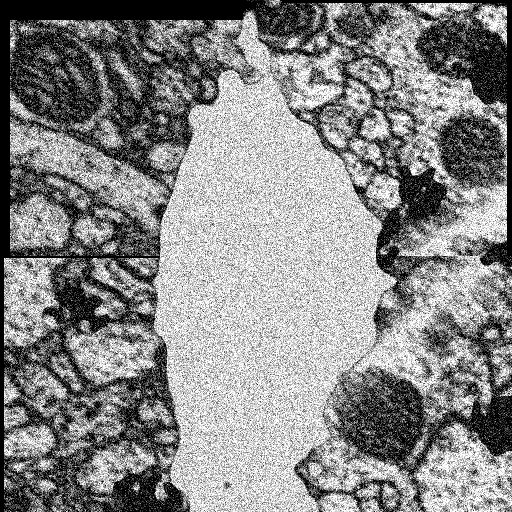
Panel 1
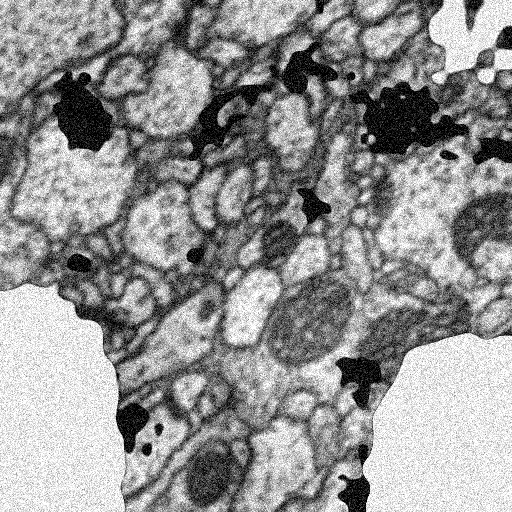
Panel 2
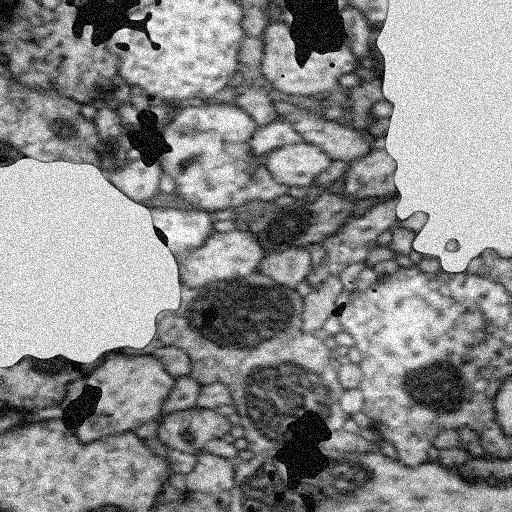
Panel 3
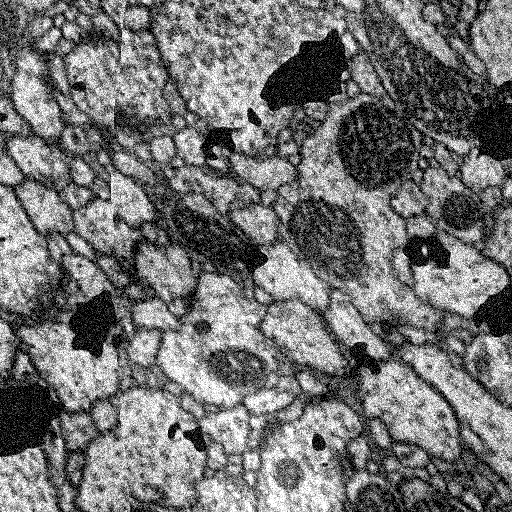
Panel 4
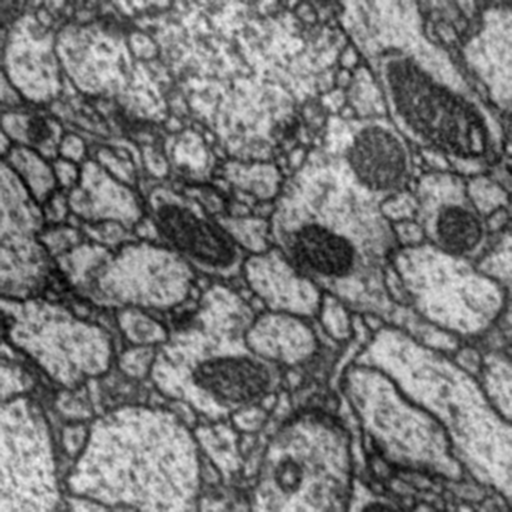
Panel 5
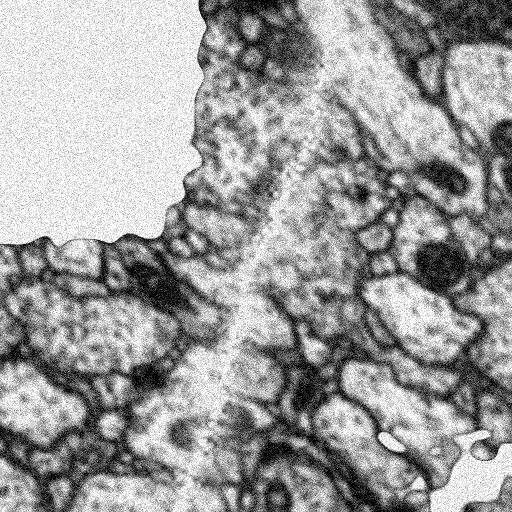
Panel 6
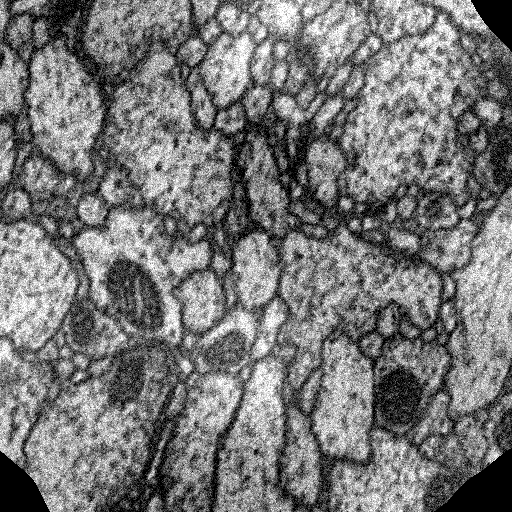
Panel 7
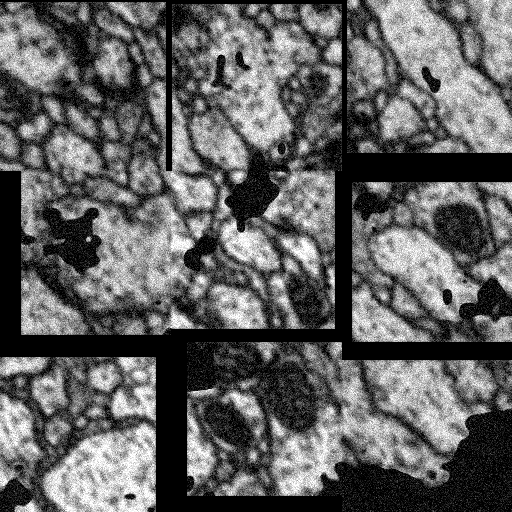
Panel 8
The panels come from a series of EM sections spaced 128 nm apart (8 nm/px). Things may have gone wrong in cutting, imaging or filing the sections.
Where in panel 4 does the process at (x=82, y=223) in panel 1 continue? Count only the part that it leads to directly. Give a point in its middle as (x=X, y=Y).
(x=341, y=315)

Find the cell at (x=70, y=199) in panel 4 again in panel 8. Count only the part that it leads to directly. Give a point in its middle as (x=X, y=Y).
(x=33, y=156)

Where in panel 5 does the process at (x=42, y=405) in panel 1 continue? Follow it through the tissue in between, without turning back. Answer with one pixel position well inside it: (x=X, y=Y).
(x=136, y=362)

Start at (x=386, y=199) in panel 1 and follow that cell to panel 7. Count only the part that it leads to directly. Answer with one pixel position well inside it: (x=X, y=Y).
(x=435, y=421)

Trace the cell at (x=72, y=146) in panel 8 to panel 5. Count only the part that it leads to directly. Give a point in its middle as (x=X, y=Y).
(x=98, y=197)

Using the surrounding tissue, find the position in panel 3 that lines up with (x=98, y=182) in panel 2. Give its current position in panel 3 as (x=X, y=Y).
(x=187, y=66)

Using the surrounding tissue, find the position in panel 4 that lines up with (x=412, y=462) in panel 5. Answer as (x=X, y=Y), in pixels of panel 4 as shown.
(x=412, y=446)

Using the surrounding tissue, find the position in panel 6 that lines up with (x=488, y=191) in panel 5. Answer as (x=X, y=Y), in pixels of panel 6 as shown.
(x=468, y=226)

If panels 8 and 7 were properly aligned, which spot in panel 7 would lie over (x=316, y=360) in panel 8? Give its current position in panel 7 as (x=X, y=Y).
(x=183, y=362)

